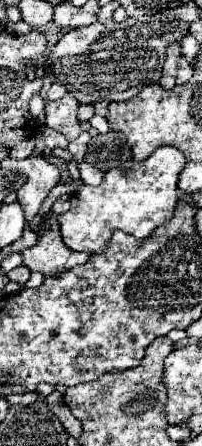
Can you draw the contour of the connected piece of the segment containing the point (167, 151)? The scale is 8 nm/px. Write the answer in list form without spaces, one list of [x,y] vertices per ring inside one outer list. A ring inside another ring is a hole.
[[[162,146],[142,164],[126,162],[126,168],[114,168],[104,174],[100,186],[82,186],[70,198],[70,210],[56,218],[60,236],[70,250],[96,254],[102,252],[114,230],[128,232],[136,238],[148,238],[158,226],[166,224],[180,198],[176,186],[184,168],[184,156],[176,148]]]

